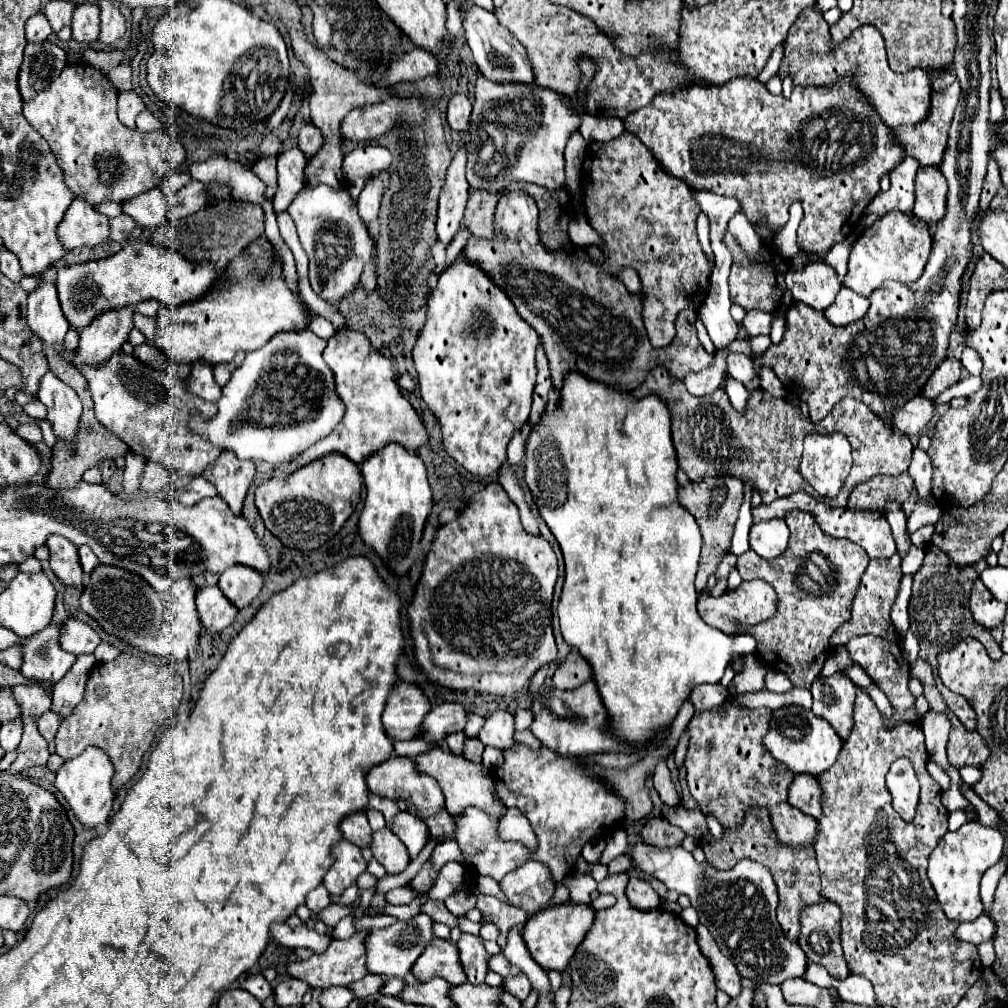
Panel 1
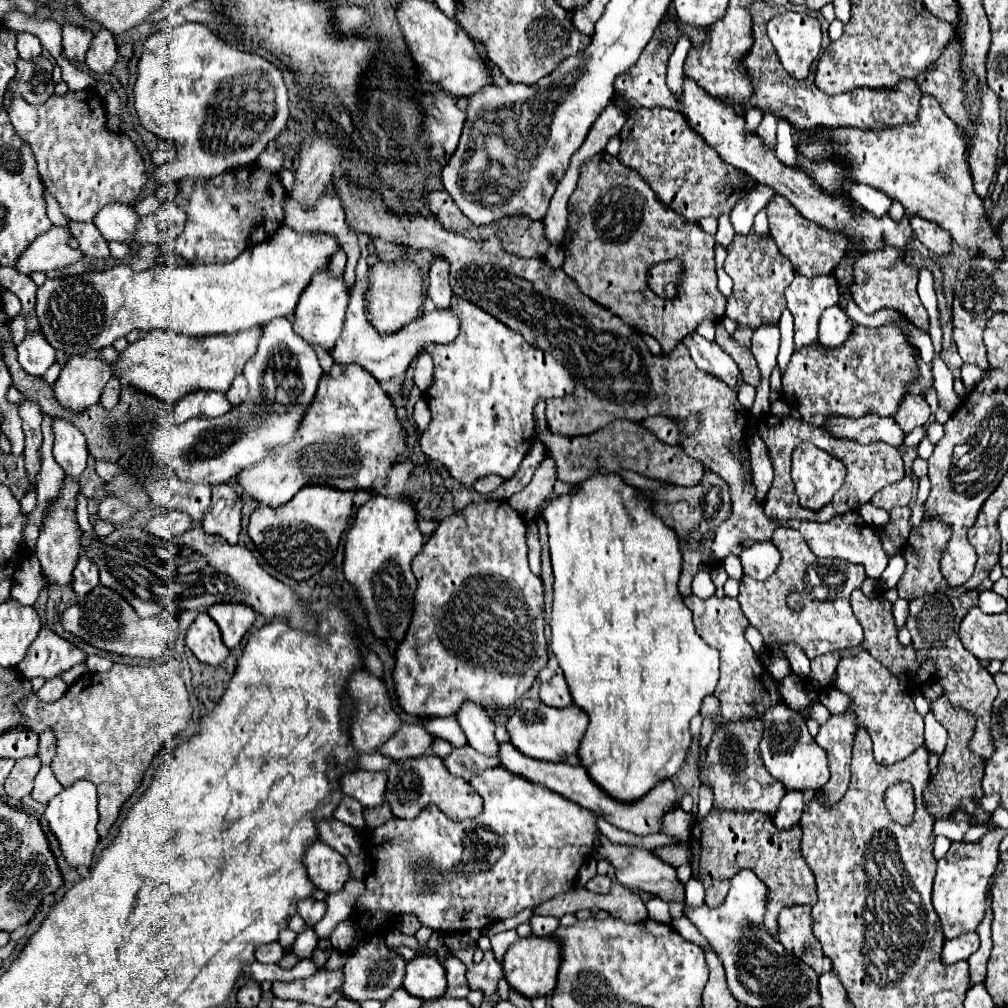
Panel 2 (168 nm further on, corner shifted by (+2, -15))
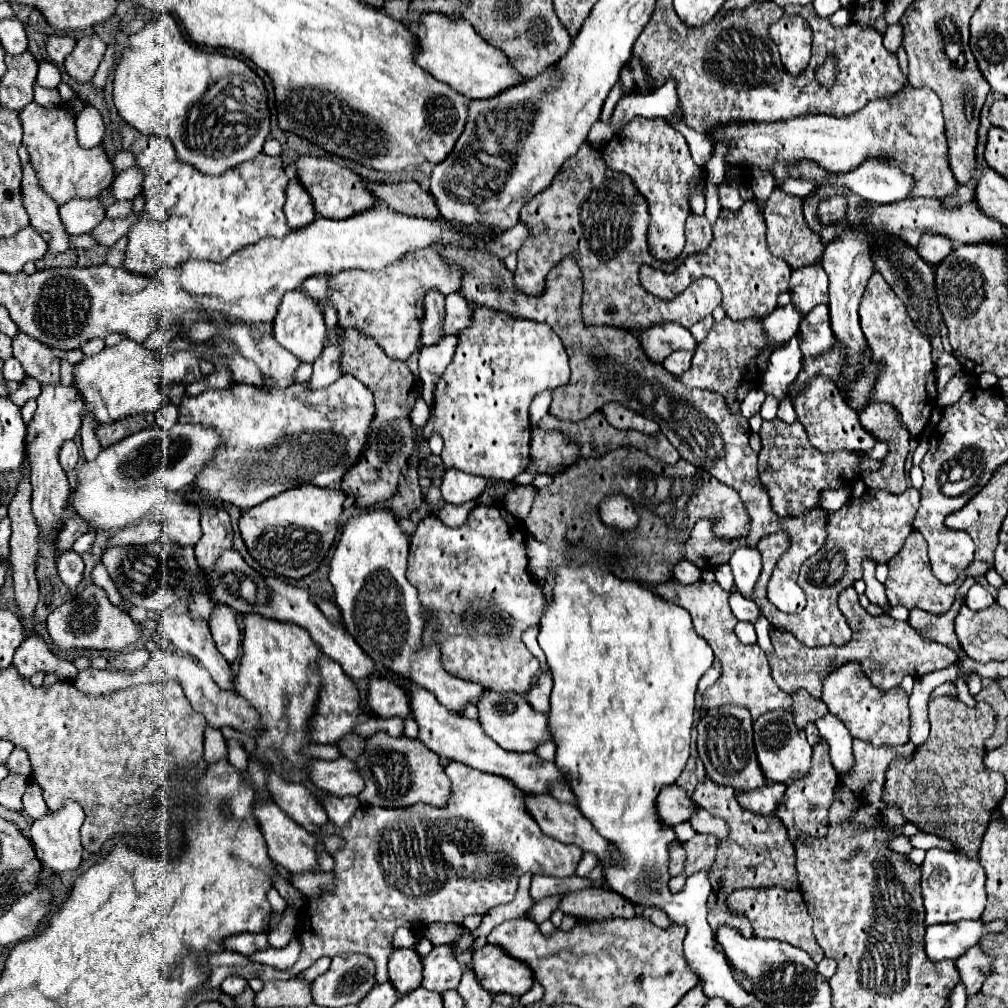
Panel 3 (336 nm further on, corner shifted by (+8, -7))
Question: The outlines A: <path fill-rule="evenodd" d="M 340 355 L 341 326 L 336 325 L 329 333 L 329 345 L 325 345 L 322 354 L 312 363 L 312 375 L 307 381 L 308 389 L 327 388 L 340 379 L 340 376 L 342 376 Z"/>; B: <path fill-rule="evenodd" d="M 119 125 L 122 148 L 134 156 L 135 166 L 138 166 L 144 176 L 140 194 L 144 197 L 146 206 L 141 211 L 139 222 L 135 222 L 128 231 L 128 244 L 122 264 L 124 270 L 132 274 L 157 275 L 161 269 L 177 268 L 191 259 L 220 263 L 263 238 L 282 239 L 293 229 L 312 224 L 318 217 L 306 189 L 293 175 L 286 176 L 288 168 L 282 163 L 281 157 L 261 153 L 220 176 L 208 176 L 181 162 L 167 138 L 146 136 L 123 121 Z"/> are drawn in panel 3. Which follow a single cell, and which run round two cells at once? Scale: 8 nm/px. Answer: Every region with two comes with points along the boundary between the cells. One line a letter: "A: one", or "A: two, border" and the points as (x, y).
A: one
B: two, border (291, 176), (285, 187), (285, 200), (282, 208), (287, 227), (290, 230)

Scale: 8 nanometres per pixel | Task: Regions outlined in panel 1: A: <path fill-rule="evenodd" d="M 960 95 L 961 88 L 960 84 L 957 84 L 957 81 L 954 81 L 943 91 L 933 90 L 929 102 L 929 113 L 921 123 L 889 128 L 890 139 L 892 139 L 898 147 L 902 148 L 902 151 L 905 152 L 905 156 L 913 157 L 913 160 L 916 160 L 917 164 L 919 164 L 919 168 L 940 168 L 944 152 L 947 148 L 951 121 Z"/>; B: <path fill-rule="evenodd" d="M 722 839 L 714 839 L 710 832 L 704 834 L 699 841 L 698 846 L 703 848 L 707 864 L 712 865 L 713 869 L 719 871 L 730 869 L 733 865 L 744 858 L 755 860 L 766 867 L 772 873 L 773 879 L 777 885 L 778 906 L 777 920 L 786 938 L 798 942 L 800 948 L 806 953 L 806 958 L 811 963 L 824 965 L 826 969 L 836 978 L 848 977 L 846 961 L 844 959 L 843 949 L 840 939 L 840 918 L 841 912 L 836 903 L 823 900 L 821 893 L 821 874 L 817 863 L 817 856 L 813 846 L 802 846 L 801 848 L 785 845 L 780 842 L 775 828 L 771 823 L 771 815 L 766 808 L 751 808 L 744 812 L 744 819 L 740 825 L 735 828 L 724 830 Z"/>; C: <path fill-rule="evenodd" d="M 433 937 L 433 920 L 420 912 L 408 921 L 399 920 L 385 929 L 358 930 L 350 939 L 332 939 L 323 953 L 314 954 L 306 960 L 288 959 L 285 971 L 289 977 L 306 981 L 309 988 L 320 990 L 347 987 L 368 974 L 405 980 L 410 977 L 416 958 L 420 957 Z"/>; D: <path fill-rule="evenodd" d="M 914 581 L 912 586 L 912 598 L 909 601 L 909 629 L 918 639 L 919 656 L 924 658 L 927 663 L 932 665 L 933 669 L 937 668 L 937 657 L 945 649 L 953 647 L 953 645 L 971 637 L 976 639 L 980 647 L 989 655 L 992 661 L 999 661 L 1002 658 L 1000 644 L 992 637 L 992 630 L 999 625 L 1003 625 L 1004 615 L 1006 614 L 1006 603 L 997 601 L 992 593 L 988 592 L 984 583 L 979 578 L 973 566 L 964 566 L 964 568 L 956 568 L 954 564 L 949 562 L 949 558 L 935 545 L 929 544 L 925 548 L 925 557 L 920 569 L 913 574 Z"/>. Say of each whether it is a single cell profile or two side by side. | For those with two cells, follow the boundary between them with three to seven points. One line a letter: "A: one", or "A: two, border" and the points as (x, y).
A: one
B: two, border (822, 900), (820, 899), (808, 904), (800, 911), (798, 941)
C: two, border (369, 930), (363, 939), (364, 968), (369, 973)
D: two, border (978, 577), (972, 583), (968, 607), (972, 619), (990, 632)

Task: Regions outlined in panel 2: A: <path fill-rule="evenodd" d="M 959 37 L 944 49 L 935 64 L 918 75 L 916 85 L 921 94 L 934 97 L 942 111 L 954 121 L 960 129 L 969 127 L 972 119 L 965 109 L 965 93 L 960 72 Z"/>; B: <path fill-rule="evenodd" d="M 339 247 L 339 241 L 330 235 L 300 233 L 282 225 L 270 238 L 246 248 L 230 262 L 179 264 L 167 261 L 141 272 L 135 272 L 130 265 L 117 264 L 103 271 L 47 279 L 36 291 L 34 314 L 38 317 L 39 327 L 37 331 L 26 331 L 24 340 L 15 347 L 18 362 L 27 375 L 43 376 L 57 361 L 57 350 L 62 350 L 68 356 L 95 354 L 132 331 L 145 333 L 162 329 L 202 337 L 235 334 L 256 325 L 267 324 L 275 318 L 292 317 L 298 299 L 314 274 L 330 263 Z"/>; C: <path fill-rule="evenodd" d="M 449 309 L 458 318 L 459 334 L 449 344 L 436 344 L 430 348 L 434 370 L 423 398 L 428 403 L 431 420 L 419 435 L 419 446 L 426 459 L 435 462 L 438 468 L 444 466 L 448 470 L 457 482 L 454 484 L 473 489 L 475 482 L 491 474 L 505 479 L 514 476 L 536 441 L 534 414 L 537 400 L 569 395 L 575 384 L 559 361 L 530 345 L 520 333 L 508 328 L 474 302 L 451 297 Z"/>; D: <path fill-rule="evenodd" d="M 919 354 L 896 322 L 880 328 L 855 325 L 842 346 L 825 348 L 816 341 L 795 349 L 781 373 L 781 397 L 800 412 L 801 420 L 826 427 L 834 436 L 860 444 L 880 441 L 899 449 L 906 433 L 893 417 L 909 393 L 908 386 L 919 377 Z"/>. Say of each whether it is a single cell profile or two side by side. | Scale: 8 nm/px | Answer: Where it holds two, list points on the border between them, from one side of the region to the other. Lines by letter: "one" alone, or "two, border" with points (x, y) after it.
A: one
B: two, border (40, 326), (45, 339), (56, 350)
C: one
D: two, border (892, 417), (873, 412), (854, 418), (832, 415), (825, 422), (825, 426)

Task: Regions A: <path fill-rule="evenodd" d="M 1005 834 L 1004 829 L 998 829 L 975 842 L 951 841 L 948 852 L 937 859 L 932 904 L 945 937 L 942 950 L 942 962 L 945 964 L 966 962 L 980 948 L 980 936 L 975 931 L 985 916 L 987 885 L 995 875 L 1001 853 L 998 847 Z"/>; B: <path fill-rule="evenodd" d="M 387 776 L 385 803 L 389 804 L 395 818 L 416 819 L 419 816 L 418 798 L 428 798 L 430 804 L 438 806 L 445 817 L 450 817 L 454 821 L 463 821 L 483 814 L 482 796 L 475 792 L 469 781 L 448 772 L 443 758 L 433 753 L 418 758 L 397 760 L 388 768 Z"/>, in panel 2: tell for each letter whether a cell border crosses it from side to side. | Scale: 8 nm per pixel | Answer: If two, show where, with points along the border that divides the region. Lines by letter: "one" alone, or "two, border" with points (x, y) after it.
A: two, border (974, 931), (968, 931), (945, 939)
B: one

